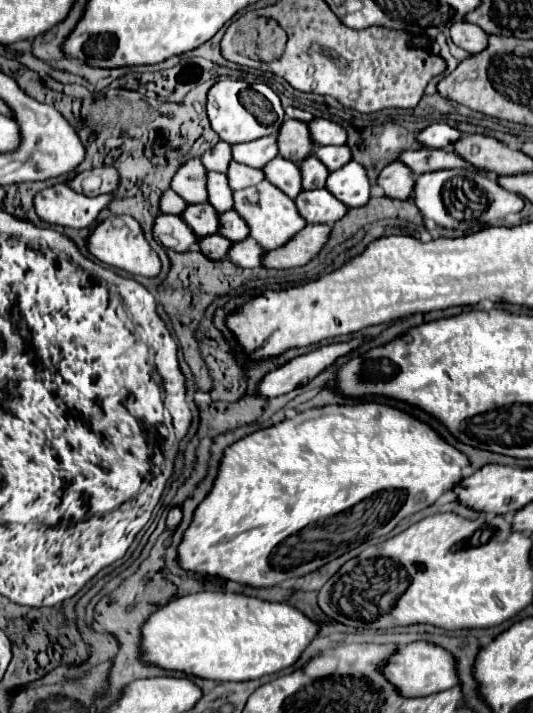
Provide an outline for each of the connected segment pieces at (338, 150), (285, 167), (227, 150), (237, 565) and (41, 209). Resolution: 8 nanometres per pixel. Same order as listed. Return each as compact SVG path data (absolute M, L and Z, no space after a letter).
M346 144L344 146L320 146L316 156L324 162L324 166L330 172L334 172L352 160L352 150Z
M276 156L274 160L270 160L270 164L266 164L264 172L272 184L282 188L282 192L286 192L292 198L296 198L304 190L300 166L282 156Z
M222 140L212 150L202 154L202 164L206 164L206 170L228 172L230 162L232 162L232 144Z
M364 402L364 404L330 404L330 406L322 406L322 408L310 408L306 412L296 414L290 420L276 424L276 426L252 432L252 434L244 436L242 440L234 442L230 448L226 448L222 464L220 464L220 474L218 474L210 494L196 508L194 520L182 538L178 562L182 562L182 566L186 570L206 572L212 576L220 576L224 580L244 582L250 586L278 586L282 580L304 576L304 574L328 564L330 560L350 552L352 548L360 546L366 540L390 534L402 518L416 514L420 508L432 506L442 494L450 492L462 480L462 472L468 466L470 466L470 460L464 452L450 446L430 424L418 420L416 416L412 416L396 406Z
M66 184L42 190L36 198L36 214L50 224L70 228L94 228L98 214L114 200L112 194L86 196Z

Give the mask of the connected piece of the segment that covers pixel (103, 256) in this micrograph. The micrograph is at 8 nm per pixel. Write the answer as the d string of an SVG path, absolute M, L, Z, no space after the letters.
M110 216L104 222L100 222L88 240L88 248L100 262L126 270L130 274L156 278L162 272L162 262L160 262L158 254L152 250L152 246L148 244L148 240L144 236L142 226L132 216Z

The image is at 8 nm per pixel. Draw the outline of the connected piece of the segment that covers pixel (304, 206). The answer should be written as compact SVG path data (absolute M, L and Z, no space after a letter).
M326 188L304 190L302 196L296 198L296 204L298 212L302 212L302 216L312 224L334 224L348 212L348 206L336 196L330 196Z

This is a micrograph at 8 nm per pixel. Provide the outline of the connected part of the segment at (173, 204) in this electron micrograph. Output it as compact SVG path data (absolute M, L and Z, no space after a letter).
M166 190L166 196L162 196L162 212L164 214L176 214L180 216L186 210L188 202L182 200L174 190Z

